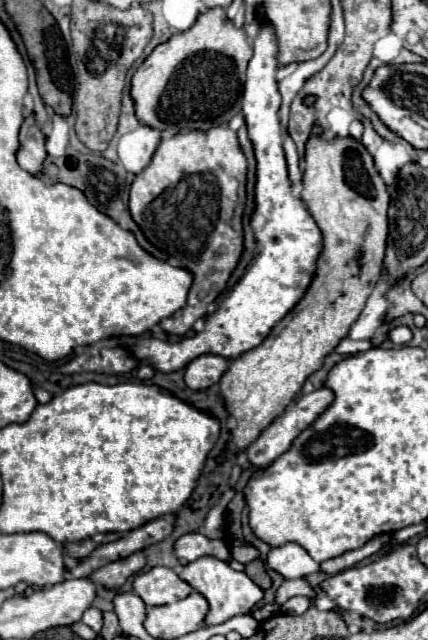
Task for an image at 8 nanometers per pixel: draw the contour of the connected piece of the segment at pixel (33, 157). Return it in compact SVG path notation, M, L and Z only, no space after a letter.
M27 117L23 127L21 127L21 149L17 153L17 161L19 165L31 173L31 175L41 175L43 169L43 161L47 157L45 153L45 137L41 133L41 129L37 127L33 117Z

